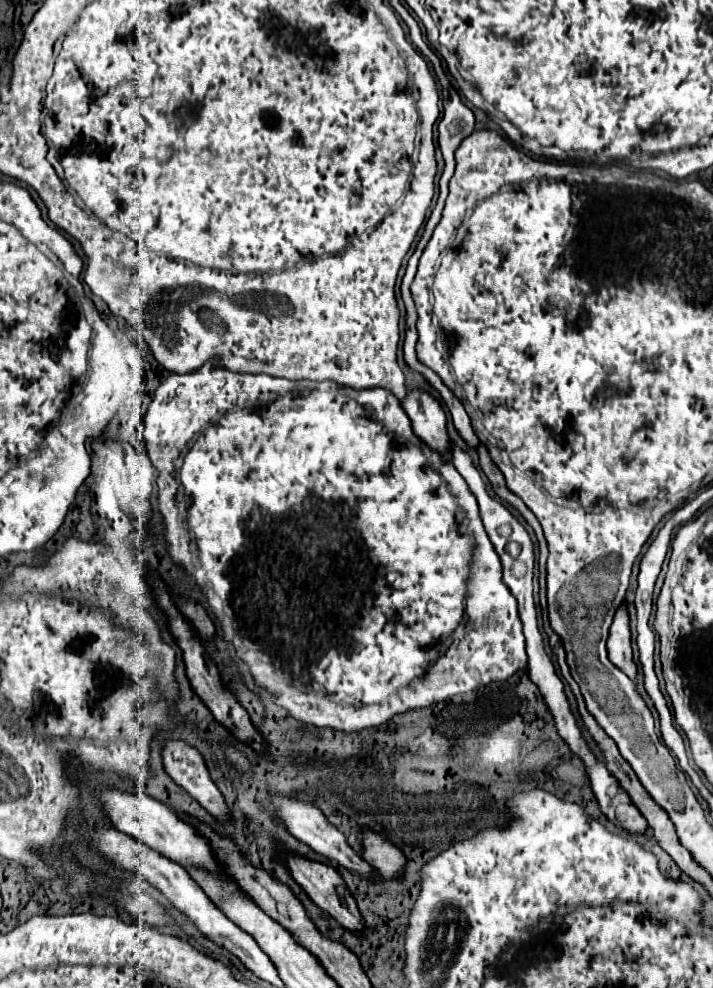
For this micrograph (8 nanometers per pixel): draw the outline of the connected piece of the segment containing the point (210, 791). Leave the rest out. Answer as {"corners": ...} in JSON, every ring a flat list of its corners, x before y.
{"corners":[[168,739,162,743,162,763,176,785,186,789,216,819,224,823,228,821,228,807,224,797,210,779,206,763,196,747,188,745,186,741]]}

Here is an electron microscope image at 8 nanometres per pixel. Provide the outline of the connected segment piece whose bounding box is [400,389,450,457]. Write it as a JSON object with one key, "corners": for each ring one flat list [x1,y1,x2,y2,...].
{"corners":[[410,389,404,399,400,399,402,409,412,421,414,433,432,449,442,451,450,457,450,437,446,433,446,415,440,403,424,389]]}

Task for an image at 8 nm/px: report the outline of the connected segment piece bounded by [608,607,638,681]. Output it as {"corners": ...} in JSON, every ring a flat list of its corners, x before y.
{"corners":[[620,607,614,615,614,623,610,627,608,637,608,657,610,661,624,671,632,681,636,681,638,667,632,659,632,647,630,647,630,625,628,625,628,613,624,607]]}

